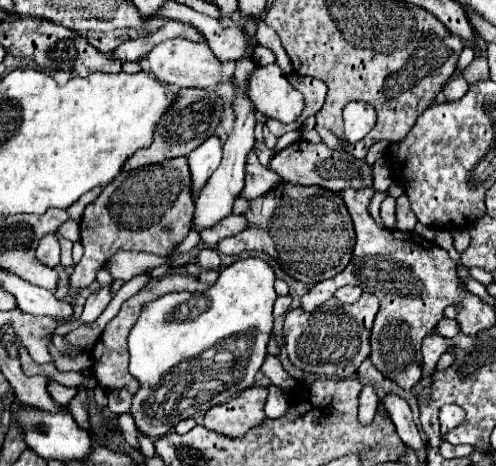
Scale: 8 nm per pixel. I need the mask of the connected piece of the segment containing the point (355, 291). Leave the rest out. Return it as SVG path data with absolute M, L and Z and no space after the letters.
M346 285L336 291L336 298L344 304L352 304L358 300L358 296L362 294L362 288L360 286Z

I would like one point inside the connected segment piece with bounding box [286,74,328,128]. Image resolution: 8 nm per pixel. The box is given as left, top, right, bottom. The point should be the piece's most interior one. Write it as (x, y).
(314, 90)

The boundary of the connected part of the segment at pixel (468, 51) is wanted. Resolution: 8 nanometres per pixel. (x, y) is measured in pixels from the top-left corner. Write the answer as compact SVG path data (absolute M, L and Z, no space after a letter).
M466 46L466 48L462 50L462 54L460 54L460 58L458 58L458 64L456 64L456 72L454 72L454 76L456 76L458 72L462 72L472 60L474 60L474 48L472 48L472 46Z

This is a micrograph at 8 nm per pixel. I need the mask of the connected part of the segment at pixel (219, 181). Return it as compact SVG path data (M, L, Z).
M244 56L236 60L236 70L234 70L234 84L236 84L236 98L232 102L236 120L234 120L234 128L228 134L228 140L222 146L222 162L216 168L216 172L210 176L208 184L204 186L204 190L200 192L200 196L196 198L196 214L194 214L194 228L200 232L204 228L214 226L218 220L222 220L224 216L228 216L232 212L232 204L236 200L236 196L240 194L242 186L244 186L244 164L246 164L246 154L252 150L254 146L254 126L256 126L256 110L252 100L248 98L248 76L256 70L256 62L252 60L252 56Z

